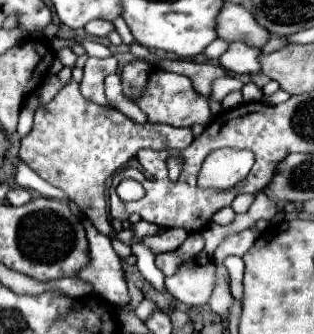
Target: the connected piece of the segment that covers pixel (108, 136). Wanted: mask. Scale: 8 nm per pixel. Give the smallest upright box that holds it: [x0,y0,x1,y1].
[19,81,191,235]

